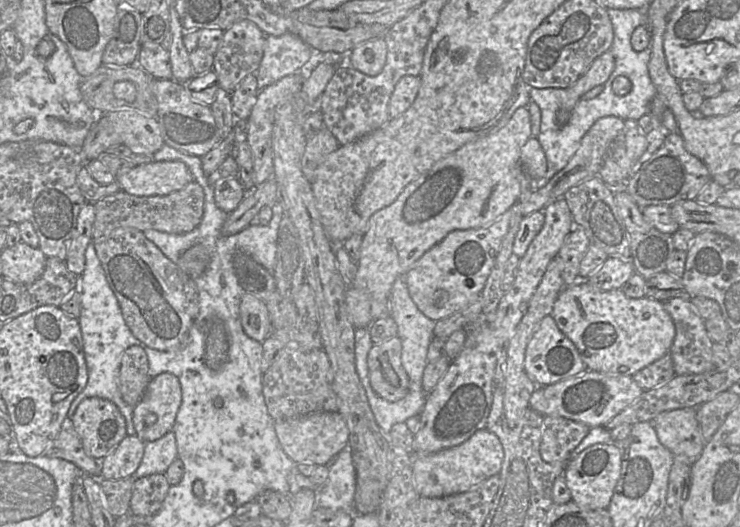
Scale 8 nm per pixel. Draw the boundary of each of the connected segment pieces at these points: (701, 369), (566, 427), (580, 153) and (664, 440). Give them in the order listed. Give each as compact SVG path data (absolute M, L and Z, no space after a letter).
M672 298L663 301L664 309L670 315L675 325L675 337L668 355L673 361L676 376L704 374L716 371L713 365L713 342L709 338L704 320L699 316L691 298Z
M545 416L542 423L540 454L545 462L570 461L571 452L589 433L590 427L563 417Z
M606 116L597 120L583 137L578 150L569 160L568 164L556 173L543 187L533 191L526 202L520 204L521 216L524 217L537 211L543 211L550 203L564 198L565 193L570 188L594 176L598 176L610 145L621 132L624 125L625 121L616 116Z
M696 408L666 411L653 420L660 443L674 456L685 456L693 461L706 444L697 420Z

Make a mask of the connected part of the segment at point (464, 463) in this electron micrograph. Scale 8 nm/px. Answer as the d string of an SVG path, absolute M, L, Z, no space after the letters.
M486 428L462 444L431 454L413 455L413 480L419 496L443 497L467 492L499 474L504 451L499 438Z

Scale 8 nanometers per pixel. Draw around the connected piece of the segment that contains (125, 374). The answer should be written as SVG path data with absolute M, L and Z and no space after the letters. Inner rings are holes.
M132 345L121 356L118 388L122 400L133 406L142 398L150 381L148 359L143 347Z

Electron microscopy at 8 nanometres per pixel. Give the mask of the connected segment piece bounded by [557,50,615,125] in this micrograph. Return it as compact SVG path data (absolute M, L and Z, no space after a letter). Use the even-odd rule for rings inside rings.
M608 50L596 58L586 72L571 87L566 89L557 113L560 125L565 125L568 122L575 105L586 92L596 86L604 85L608 81L614 68L614 56Z

